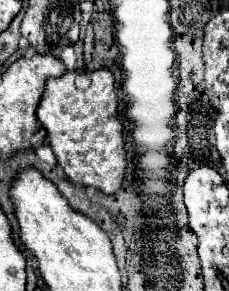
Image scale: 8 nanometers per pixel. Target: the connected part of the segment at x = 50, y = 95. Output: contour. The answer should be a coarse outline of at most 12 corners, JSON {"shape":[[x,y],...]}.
{"shape":[[108,69],[50,77],[36,109],[74,185],[122,187]]}

